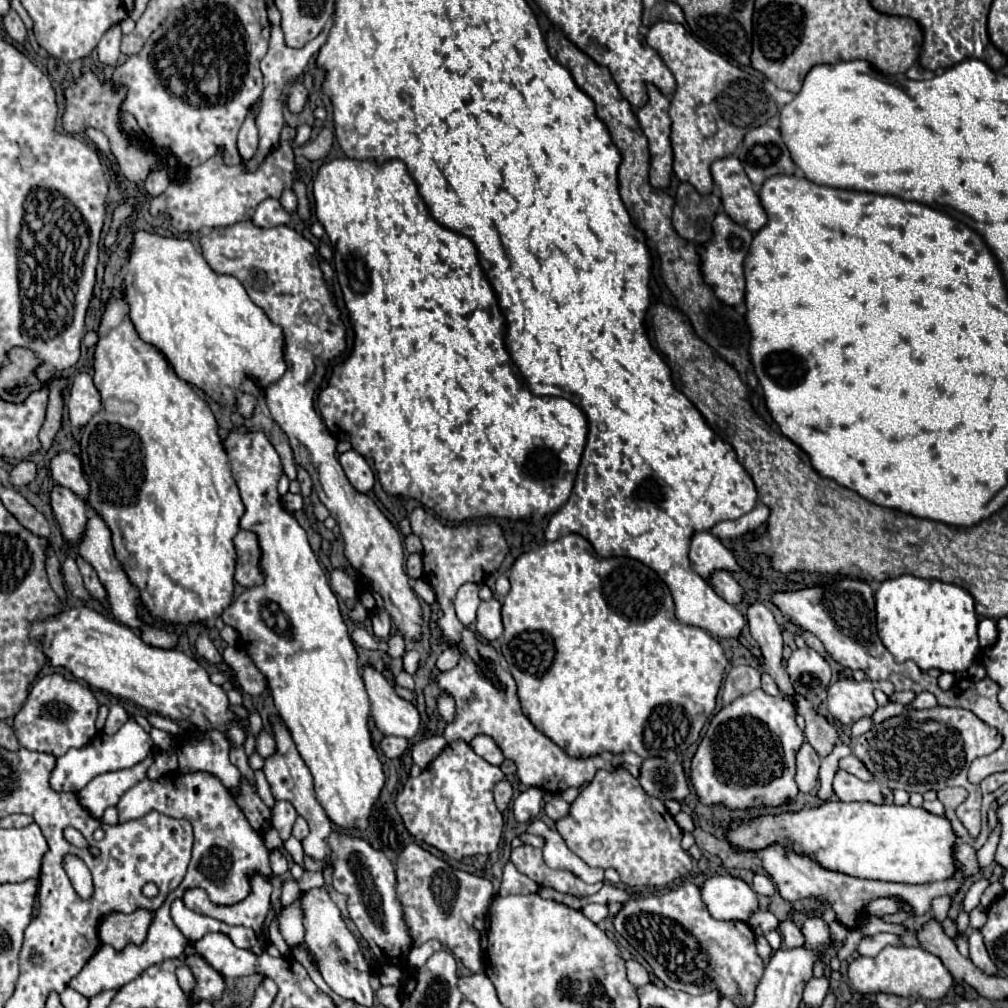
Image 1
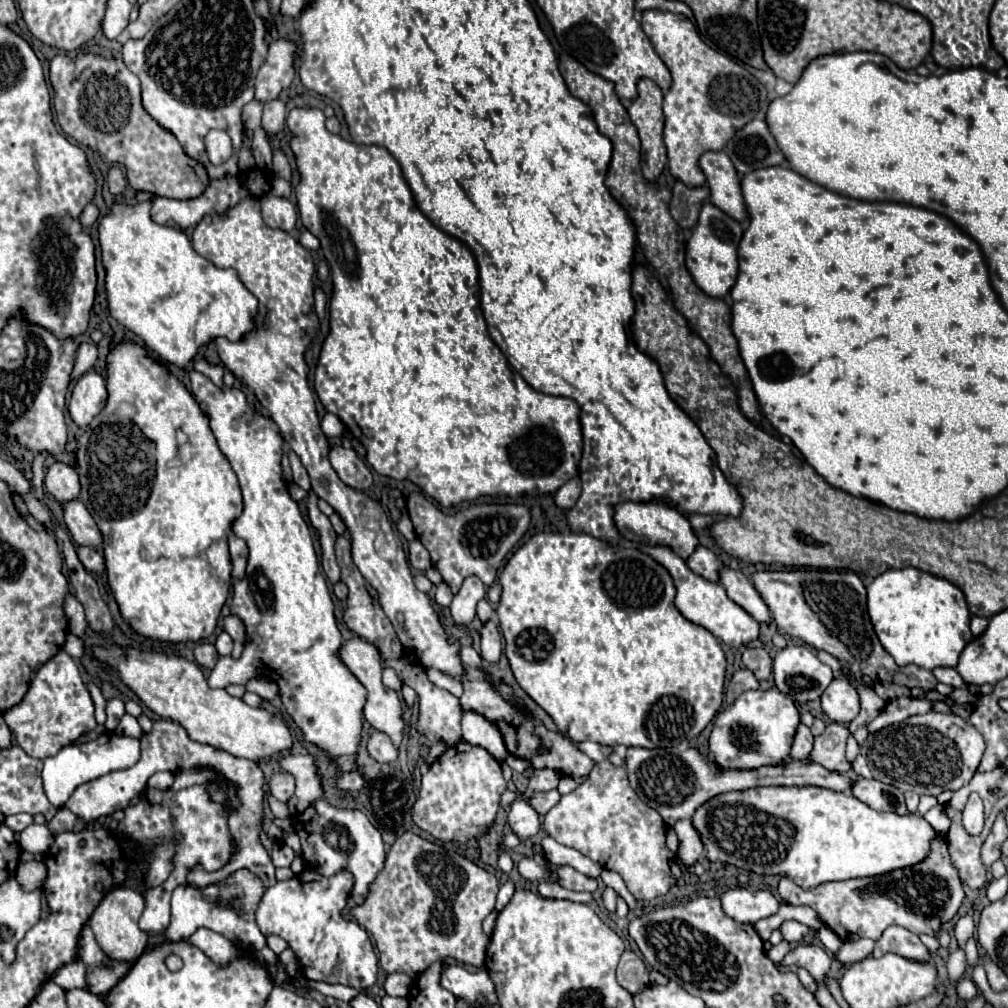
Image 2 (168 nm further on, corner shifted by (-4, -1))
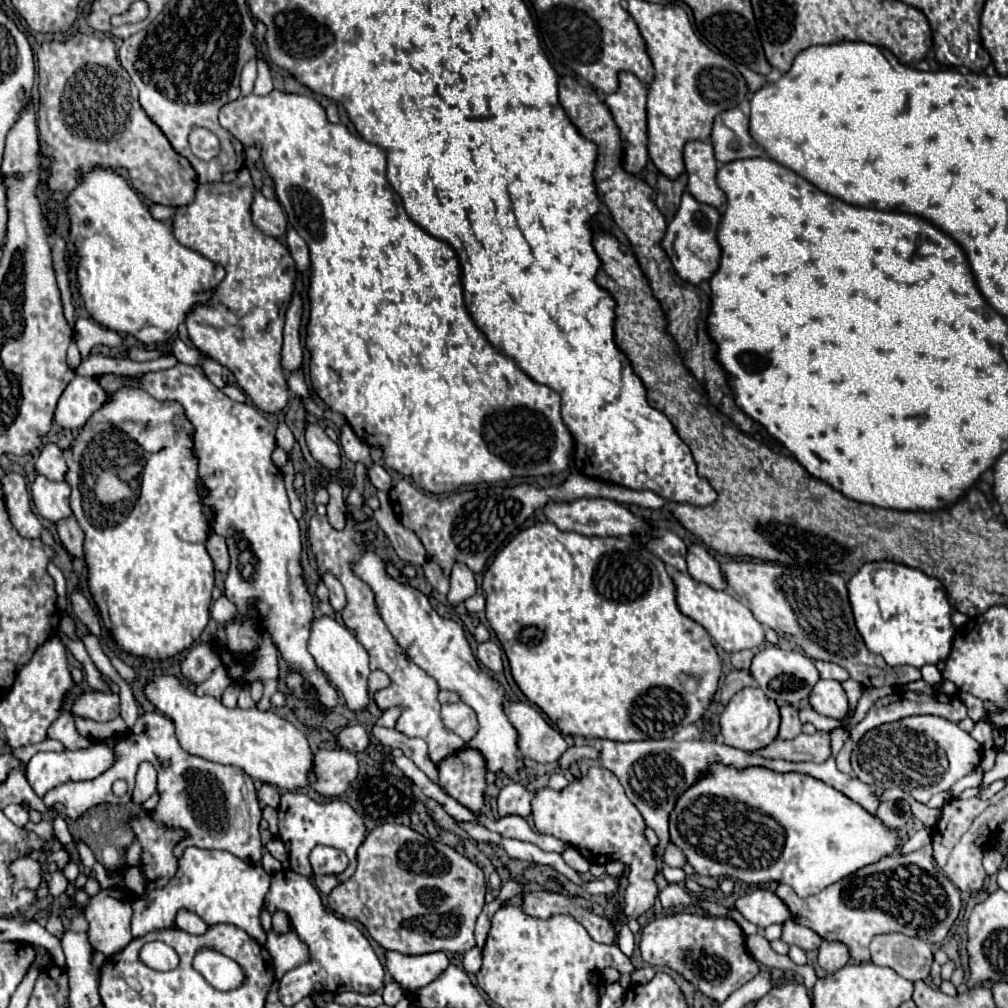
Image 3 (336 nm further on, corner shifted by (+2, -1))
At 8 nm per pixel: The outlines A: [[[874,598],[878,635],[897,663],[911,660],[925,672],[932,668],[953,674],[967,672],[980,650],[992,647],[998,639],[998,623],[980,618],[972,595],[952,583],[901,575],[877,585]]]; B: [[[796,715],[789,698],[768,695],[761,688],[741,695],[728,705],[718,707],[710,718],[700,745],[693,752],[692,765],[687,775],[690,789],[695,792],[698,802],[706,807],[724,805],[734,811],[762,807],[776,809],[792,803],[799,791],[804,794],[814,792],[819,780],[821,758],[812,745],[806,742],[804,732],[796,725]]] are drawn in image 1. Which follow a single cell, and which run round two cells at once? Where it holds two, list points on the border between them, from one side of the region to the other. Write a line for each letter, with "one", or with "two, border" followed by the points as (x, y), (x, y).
A: two, border (980, 618), (977, 636), (978, 645), (981, 649)
B: two, border (805, 742), (799, 747), (795, 755), (794, 778), (799, 790)

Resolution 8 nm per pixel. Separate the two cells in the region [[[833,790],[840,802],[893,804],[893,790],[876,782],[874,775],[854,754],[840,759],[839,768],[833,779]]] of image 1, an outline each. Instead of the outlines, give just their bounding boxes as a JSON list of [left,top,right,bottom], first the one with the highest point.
[[839,754,875,781],[833,769,893,805]]

